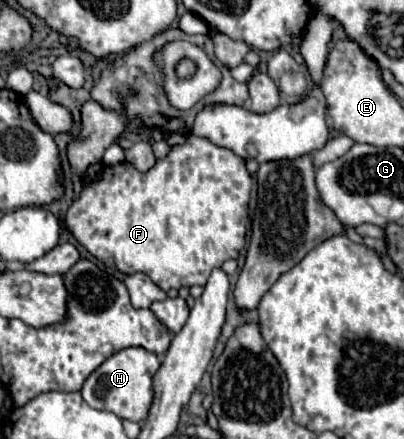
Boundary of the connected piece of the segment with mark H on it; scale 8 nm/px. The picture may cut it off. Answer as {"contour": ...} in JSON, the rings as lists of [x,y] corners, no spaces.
{"contour":[[[125,348],[115,352],[115,356],[107,358],[83,384],[81,396],[95,410],[107,410],[117,414],[119,418],[127,418],[131,422],[143,422],[147,418],[149,404],[153,400],[151,378],[161,366],[159,358],[145,348]]]}

